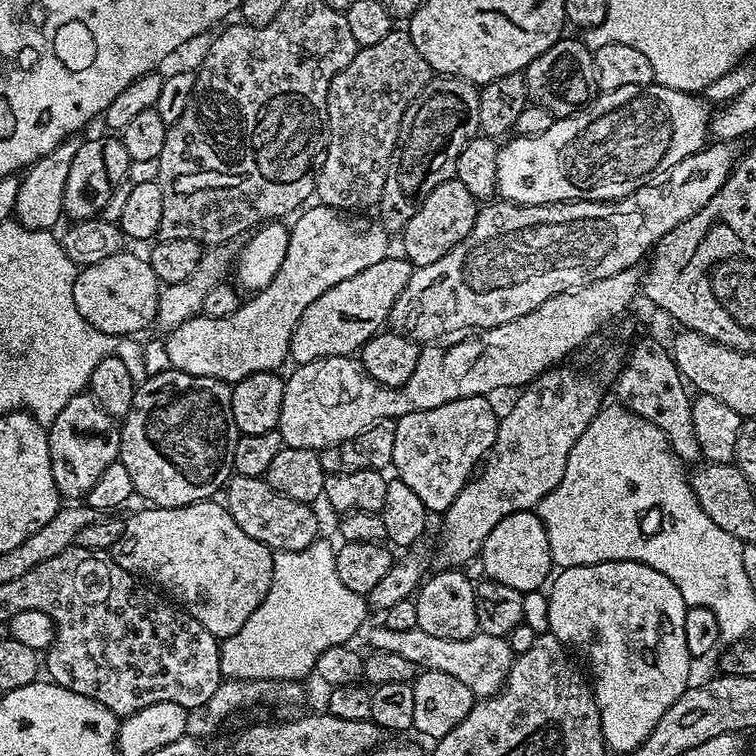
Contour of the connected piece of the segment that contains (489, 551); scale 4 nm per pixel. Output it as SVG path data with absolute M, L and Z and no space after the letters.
M535 511L512 513L502 518L484 540L484 549L480 551L478 560L484 563L483 575L487 579L502 582L502 586L510 586L523 593L543 589L554 572L550 542L546 538L544 523Z

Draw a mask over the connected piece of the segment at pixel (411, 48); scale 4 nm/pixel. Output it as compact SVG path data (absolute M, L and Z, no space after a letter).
M394 30L382 42L356 51L354 62L330 82L326 98L328 149L316 174L314 193L319 203L341 210L368 210L364 208L379 205L400 123L429 79L426 58L418 54L418 46L414 46L407 31Z

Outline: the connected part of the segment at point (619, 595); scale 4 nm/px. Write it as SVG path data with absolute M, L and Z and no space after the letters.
M611 560L562 568L555 573L551 584L546 592L550 606L548 631L553 632L565 648L573 653L581 652L588 659L592 667L590 683L596 696L605 745L613 753L631 754L650 738L650 730L658 726L658 718L662 718L662 714L666 714L666 710L670 710L670 706L674 706L690 687L688 671L694 660L686 644L689 605L685 604L678 586L674 586L666 574L637 560Z

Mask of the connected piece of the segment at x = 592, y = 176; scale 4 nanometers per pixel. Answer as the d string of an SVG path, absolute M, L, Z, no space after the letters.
M658 83L622 86L622 90L600 92L583 110L553 119L550 130L533 136L505 139L498 154L496 191L509 204L562 204L573 200L620 200L643 184L663 177L682 158L700 151L710 136L709 105L693 93Z

